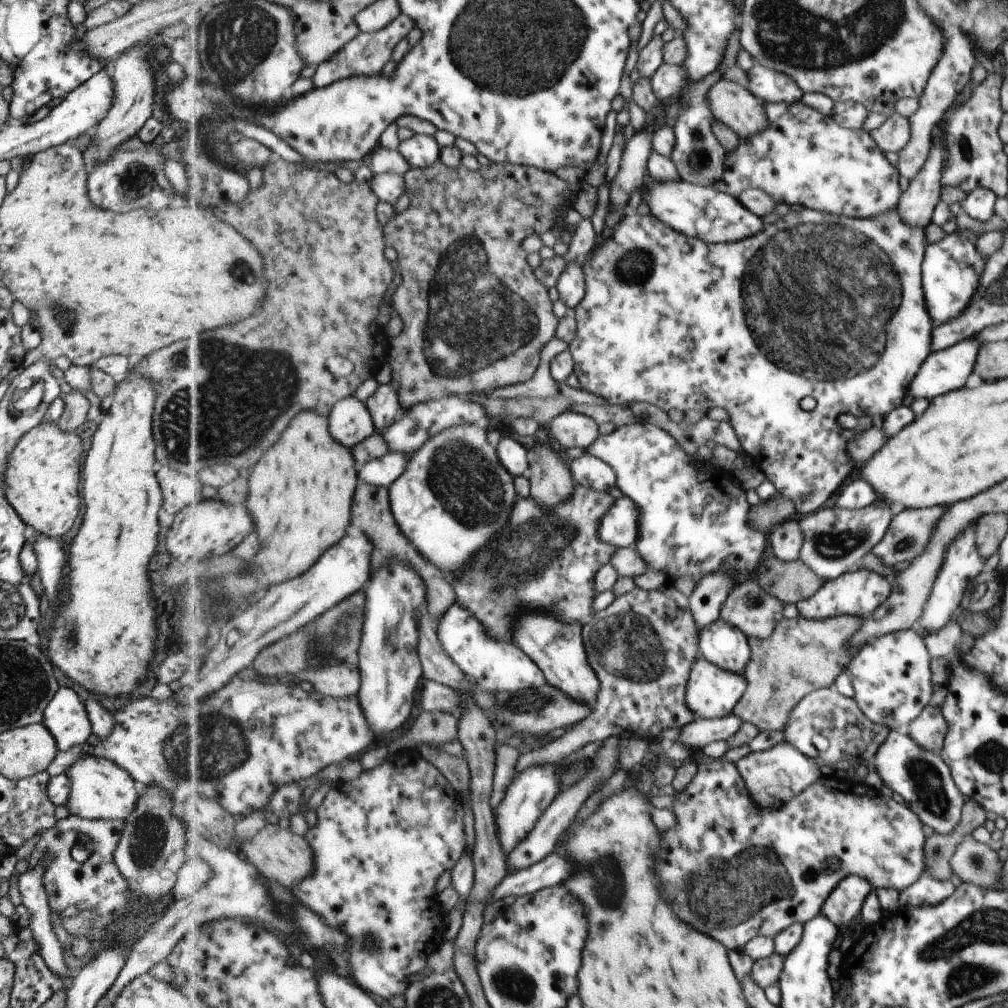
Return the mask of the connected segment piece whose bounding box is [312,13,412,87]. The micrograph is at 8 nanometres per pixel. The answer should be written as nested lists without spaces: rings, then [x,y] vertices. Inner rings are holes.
[[[401,13],[389,26],[374,33],[364,33],[361,31],[353,40],[350,40],[345,48],[342,48],[332,59],[326,60],[317,66],[313,76],[313,84],[317,87],[329,86],[337,81],[348,79],[349,77],[366,77],[381,75],[385,64],[393,58],[393,48],[409,34],[411,28],[411,18],[405,13]]]

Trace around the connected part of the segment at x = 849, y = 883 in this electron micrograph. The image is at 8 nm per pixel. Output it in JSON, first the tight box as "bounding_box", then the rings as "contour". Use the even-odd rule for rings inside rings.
{"bounding_box":[823,875,873,926],"contour":[[[849,875],[844,878],[825,901],[823,913],[837,926],[851,924],[860,914],[860,908],[869,892],[873,890],[871,882],[864,877]]]}

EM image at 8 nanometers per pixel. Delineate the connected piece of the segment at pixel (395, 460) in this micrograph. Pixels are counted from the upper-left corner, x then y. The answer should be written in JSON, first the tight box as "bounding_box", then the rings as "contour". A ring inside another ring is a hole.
{"bounding_box":[359,450,413,487],"contour":[[[390,450],[385,456],[364,465],[359,471],[359,480],[390,487],[407,470],[413,454]]]}

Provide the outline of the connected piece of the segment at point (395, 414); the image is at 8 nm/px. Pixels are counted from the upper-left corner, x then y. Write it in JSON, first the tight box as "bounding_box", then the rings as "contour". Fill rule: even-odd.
{"bounding_box":[365,383,404,434],"contour":[[[390,383],[378,385],[365,403],[372,412],[376,432],[381,434],[397,421],[404,411],[397,391]]]}

